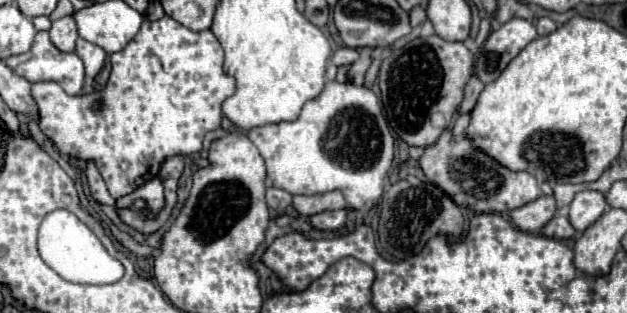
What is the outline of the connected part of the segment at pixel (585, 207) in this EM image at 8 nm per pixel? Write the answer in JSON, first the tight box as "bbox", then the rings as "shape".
{"bbox":[570,190,608,234],"shape":[[[584,190],[584,192],[576,194],[576,198],[570,204],[570,224],[580,234],[592,222],[596,222],[596,218],[600,218],[600,214],[604,214],[606,206],[608,204],[604,202],[604,194],[602,192]]]}

